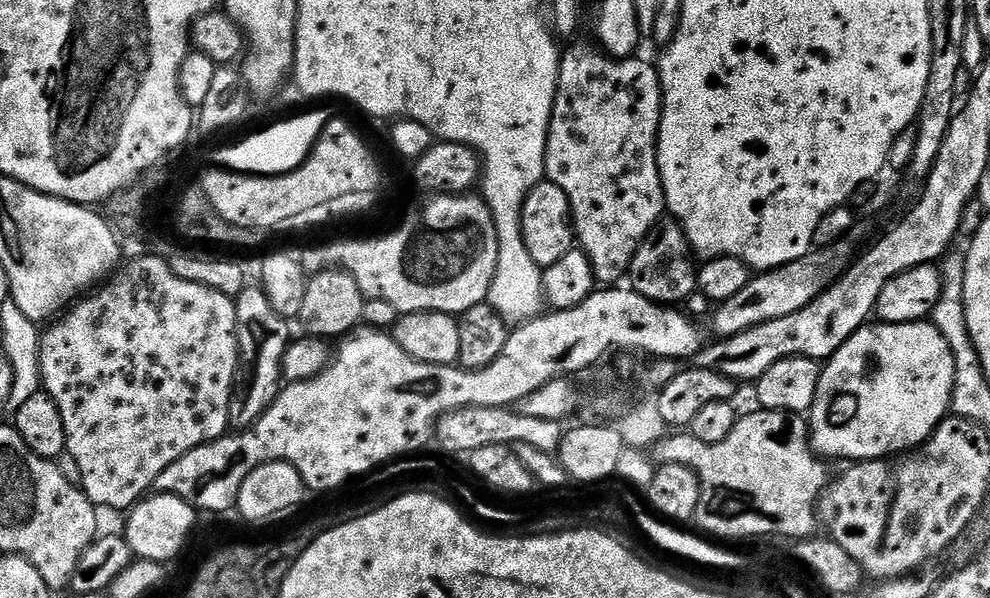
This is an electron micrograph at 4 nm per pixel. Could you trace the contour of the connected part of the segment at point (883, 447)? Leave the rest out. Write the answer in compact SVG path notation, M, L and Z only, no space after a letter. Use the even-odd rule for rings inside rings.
M872 322L859 328L857 332L823 365L817 392L810 409L810 439L813 449L821 457L837 456L844 462L878 460L891 457L893 454L906 453L913 446L919 446L935 431L940 421L949 415L952 407L952 391L954 390L955 362L954 354L946 342L946 338L931 322L883 323Z

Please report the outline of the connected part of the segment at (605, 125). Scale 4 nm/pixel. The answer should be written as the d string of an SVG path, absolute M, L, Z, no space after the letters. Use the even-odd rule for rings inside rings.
M595 43L592 44L572 44L568 49L563 49L560 57L560 77L557 78L556 100L553 103L552 118L548 128L544 171L547 179L557 184L565 192L571 218L574 221L576 240L592 264L595 279L601 285L612 286L619 281L616 279L620 275L623 277L629 271L632 253L636 251L641 240L647 236L650 229L657 224L666 212L664 187L660 181L660 171L658 170L658 162L656 161L656 138L660 134L662 93L660 90L660 73L653 65L651 68L646 61L636 60L637 58L609 56L607 52L601 50Z

